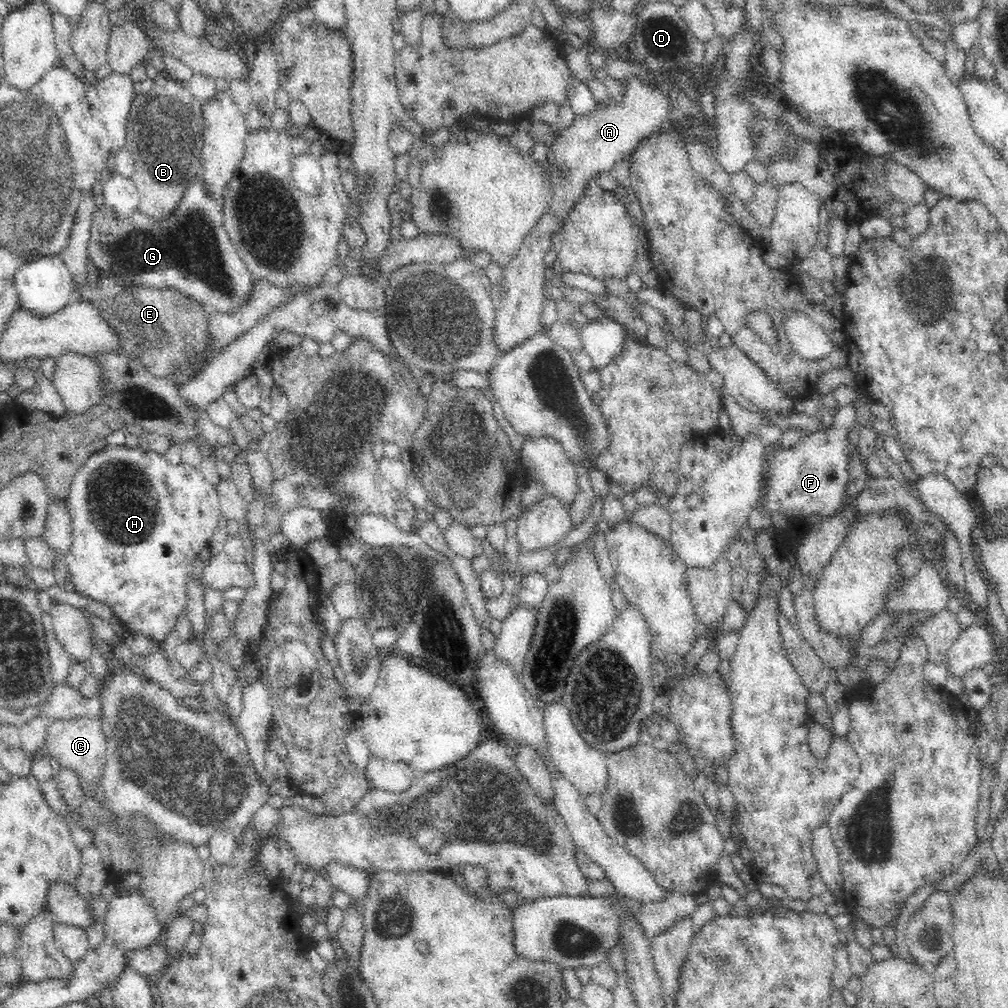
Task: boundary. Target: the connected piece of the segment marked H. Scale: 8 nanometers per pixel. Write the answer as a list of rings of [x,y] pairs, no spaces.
[[[107,445],[91,458],[88,458],[84,466],[78,470],[78,473],[72,479],[67,501],[69,513],[72,515],[72,525],[74,526],[74,542],[64,558],[66,568],[73,578],[75,590],[84,597],[108,604],[113,610],[115,620],[126,631],[140,632],[155,641],[163,641],[175,629],[180,612],[187,606],[186,580],[188,580],[188,574],[192,572],[192,562],[199,552],[208,546],[214,531],[218,527],[218,522],[223,519],[217,488],[204,479],[199,469],[183,463],[178,464],[178,466],[171,466],[162,453],[150,450],[142,451],[140,448]]]

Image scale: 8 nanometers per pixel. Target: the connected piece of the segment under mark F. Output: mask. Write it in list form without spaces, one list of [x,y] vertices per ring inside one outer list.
[[[852,404],[837,406],[830,429],[808,434],[792,447],[774,452],[768,456],[765,473],[762,476],[765,486],[760,501],[763,514],[780,512],[788,518],[792,515],[819,514],[823,519],[832,517],[842,504],[848,482],[848,462],[850,461],[849,433],[856,429],[856,408]]]

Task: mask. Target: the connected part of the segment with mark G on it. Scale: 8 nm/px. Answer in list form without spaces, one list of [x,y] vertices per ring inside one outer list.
[[[198,174],[189,184],[176,210],[168,216],[154,217],[137,210],[127,220],[104,219],[102,210],[95,209],[88,241],[89,258],[100,271],[115,271],[124,282],[143,283],[144,286],[171,288],[196,298],[211,312],[224,316],[235,313],[254,297],[256,279],[240,258],[224,226],[222,200],[212,195],[206,178]]]

